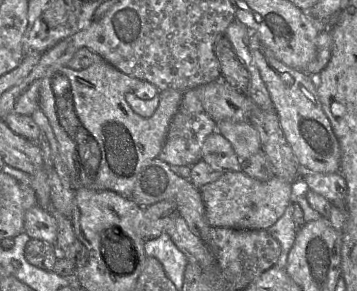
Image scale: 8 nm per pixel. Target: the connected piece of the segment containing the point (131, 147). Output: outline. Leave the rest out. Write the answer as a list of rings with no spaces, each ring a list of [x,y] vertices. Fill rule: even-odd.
[[[105,60],[83,70],[74,70],[68,66],[51,67],[42,79],[39,106],[53,129],[75,190],[108,190],[130,198],[139,171],[146,162],[159,157],[170,123],[179,109],[183,92],[175,89],[161,91],[156,111],[151,117],[143,118],[131,109],[125,99],[125,95],[133,93],[140,81],[119,71]]]

